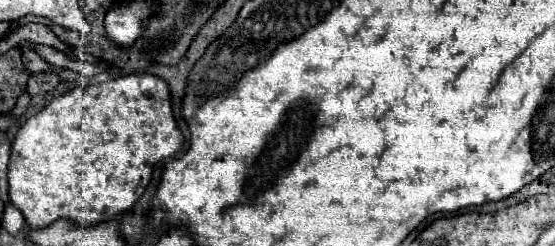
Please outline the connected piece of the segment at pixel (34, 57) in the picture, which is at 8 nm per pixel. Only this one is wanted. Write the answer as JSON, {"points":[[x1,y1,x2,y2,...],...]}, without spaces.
{"points":[[21,49,23,51,23,63,31,73,41,73,41,71,53,71,55,75,61,75,65,71,65,67,55,67,47,61,43,61,35,51,31,49]]}

